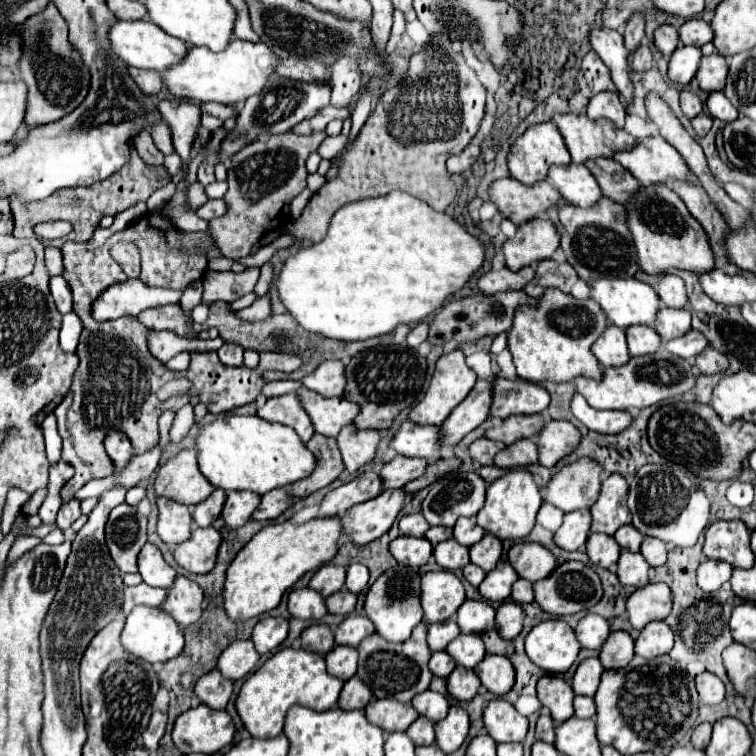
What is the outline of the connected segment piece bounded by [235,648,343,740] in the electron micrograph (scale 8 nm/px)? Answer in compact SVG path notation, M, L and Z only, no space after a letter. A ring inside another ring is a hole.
M283 648L275 652L261 668L257 668L241 686L239 696L235 700L237 714L245 726L245 730L253 738L275 738L283 732L285 712L301 704L315 712L325 712L337 704L343 682L329 676L325 670L325 660L319 654L311 654L307 650Z

